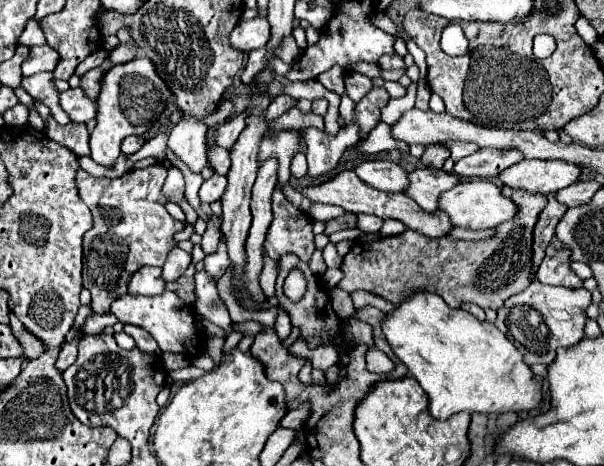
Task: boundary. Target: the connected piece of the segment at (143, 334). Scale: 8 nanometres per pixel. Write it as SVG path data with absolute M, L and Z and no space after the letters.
M124 325L124 333L132 335L132 337L136 339L136 347L140 347L140 351L144 351L144 353L156 353L156 355L162 353L162 351L158 349L156 341L152 339L152 335L150 335L146 329L136 327L136 325Z

